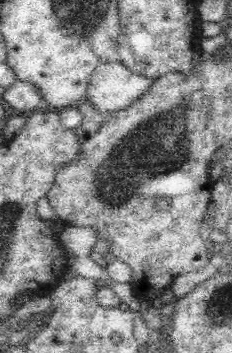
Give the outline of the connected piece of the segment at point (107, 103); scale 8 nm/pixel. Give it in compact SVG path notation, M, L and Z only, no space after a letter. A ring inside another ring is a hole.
M119 61L99 65L91 76L86 99L100 112L114 112L130 106L146 94L154 78L126 69Z

